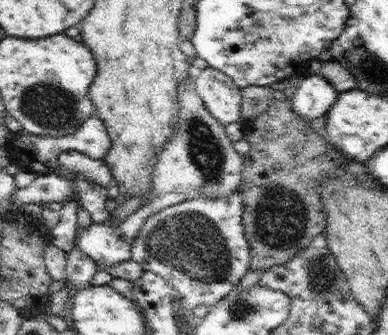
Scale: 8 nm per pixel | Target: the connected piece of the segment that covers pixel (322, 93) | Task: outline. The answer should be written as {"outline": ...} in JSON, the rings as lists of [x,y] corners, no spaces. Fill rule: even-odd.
{"outline":[[[313,74],[296,84],[290,103],[295,114],[313,120],[323,116],[337,100],[339,92],[323,75]]]}

